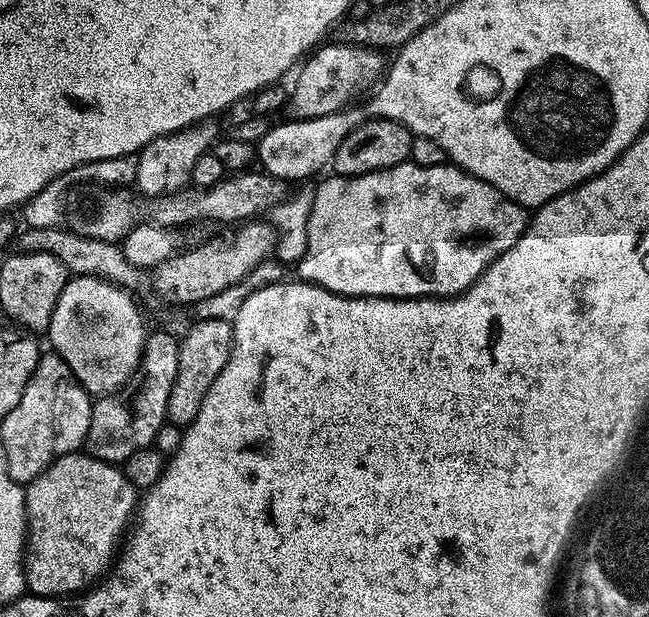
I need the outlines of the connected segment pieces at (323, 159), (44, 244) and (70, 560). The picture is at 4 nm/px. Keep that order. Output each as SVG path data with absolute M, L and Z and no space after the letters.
M326 114L324 117L312 117L309 120L288 118L285 124L276 124L260 140L258 146L258 164L263 171L269 172L280 180L295 182L312 176L315 172L327 169L336 157L340 143L353 127L354 120L348 114Z
M57 226L54 228L28 228L20 236L19 247L24 250L49 252L66 266L66 270L72 276L99 276L117 284L119 288L127 288L133 294L139 294L144 287L149 287L150 276L147 271L126 258L119 243L110 240L99 240L90 238L75 230L65 231L66 228Z
M80 450L68 452L62 458L55 460L41 476L31 480L24 488L24 509L28 512L28 543L24 561L24 583L27 591L33 596L43 596L45 598L72 598L75 592L80 594L85 590L91 589L113 567L114 561L118 556L118 549L121 547L122 541L133 523L134 513L137 508L138 489L124 476L123 467L107 464L106 461L94 458Z

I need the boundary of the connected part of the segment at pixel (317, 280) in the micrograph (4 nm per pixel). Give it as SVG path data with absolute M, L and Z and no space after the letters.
M405 162L377 172L367 172L361 176L332 174L329 177L329 180L322 181L312 192L313 206L309 216L306 250L304 256L298 261L298 268L300 268L299 279L303 283L315 284L316 287L325 288L327 292L333 292L339 296L386 296L393 300L458 296L461 292L465 292L499 256L506 254L506 250L510 250L510 246L514 246L528 228L530 216L525 209L515 204L510 198L506 198L506 194L502 194L485 180L471 176L463 168L458 168L451 162L438 166L418 166Z

